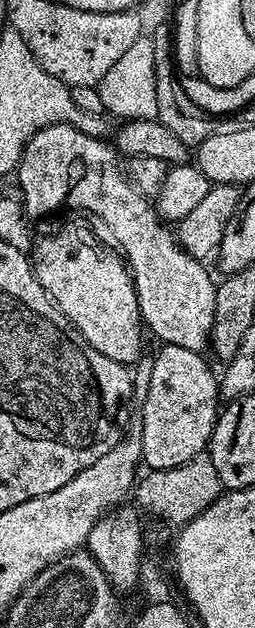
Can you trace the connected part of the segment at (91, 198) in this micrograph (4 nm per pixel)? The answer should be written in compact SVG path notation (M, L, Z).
M68 123L50 125L39 131L24 146L20 158L20 193L22 206L29 216L44 215L47 211L56 211L59 207L73 207L76 211L89 211L94 218L112 234L111 242L122 252L128 270L132 273L132 284L136 286L136 296L140 306L140 318L147 330L152 331L164 345L178 345L201 353L207 352L214 325L214 305L216 304L216 283L208 276L203 262L190 257L180 247L173 228L166 225L156 213L156 208L132 185L131 179L116 164L118 152L111 142L86 136Z

